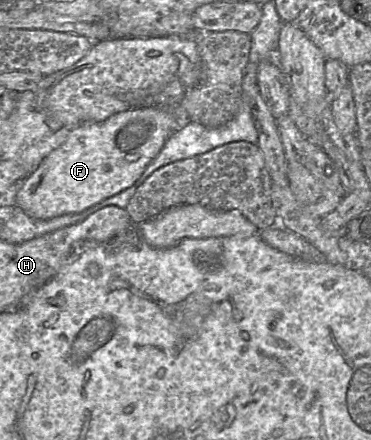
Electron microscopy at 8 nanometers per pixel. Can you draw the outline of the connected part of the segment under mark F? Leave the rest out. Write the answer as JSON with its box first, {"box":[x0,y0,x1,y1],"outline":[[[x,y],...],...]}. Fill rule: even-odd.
{"box":[16,107,178,219],"outline":[[[160,107],[129,109],[118,112],[104,121],[79,124],[32,174],[17,185],[16,205],[39,219],[84,211],[132,186],[178,128],[178,117],[170,110]]]}

